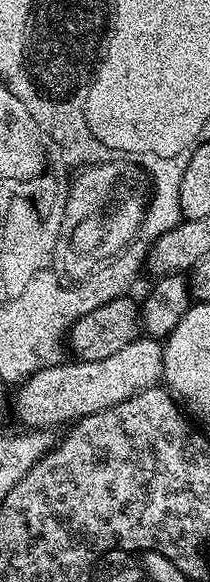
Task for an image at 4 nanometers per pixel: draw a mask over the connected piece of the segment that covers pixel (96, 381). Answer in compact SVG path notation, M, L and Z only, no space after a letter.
M138 336L136 341L127 343L115 355L107 359L94 361L66 360L59 365L39 371L31 375L26 381L20 382L17 393L17 417L22 421L22 426L32 429L53 429L57 425L66 426L68 423L79 421L87 415L95 415L99 411L107 411L107 407L115 407L123 403L123 399L131 399L131 395L139 395L139 391L154 388L163 377L163 345L160 340Z

